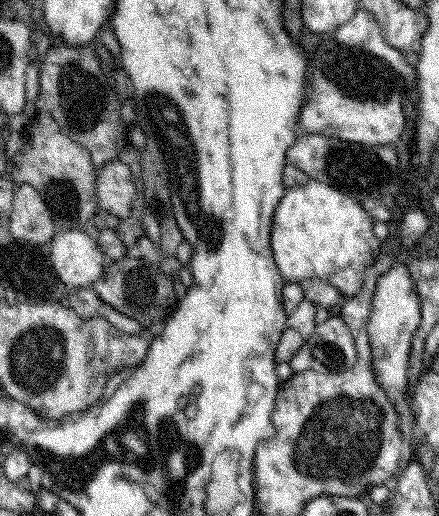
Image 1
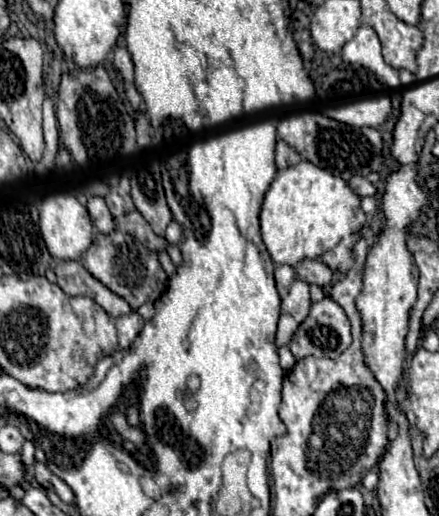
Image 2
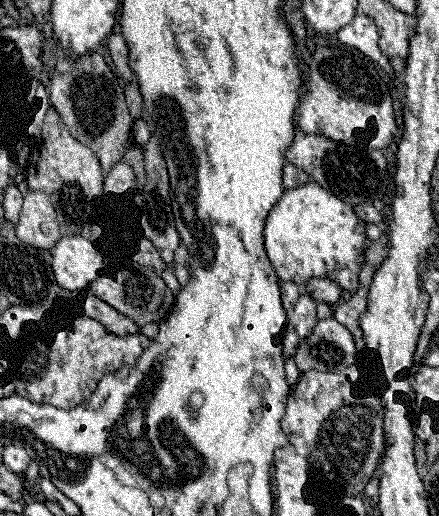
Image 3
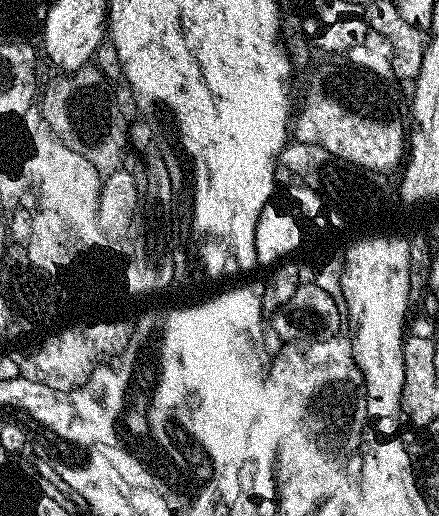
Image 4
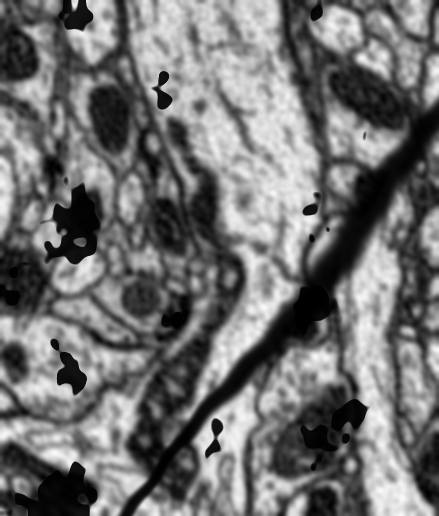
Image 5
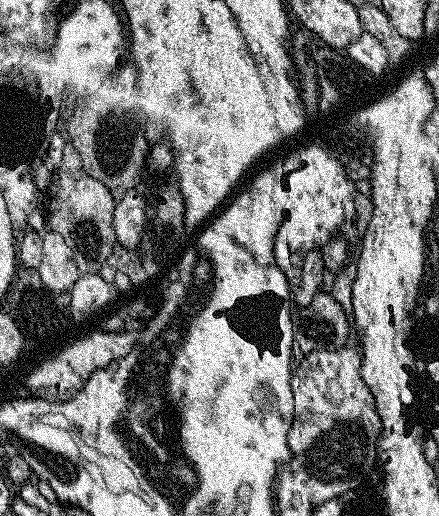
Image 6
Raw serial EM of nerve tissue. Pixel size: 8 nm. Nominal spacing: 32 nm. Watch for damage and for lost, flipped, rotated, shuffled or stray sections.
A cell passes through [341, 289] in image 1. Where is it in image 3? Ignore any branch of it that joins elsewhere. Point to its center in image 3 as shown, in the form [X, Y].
[311, 233]

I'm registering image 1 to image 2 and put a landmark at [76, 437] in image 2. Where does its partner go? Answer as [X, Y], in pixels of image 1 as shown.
[82, 458]

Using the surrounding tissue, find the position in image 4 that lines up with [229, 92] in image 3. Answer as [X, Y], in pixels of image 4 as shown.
[222, 98]

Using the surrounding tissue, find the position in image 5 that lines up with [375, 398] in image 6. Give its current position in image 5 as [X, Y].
[351, 389]

